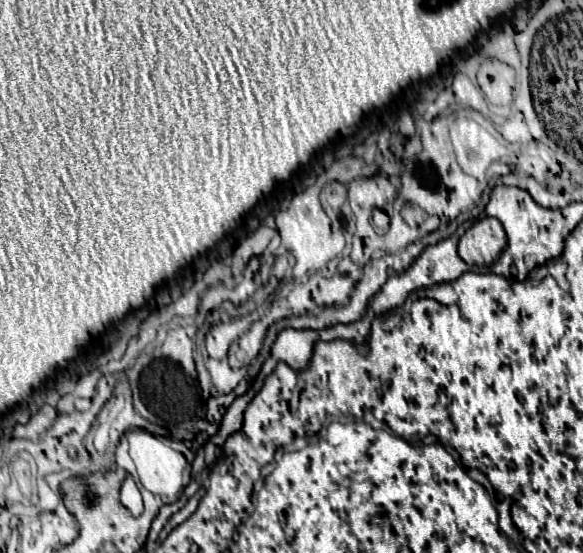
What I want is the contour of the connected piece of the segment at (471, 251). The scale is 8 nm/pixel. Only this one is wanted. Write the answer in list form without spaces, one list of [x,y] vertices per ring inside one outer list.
[[[485,217],[465,231],[457,253],[467,265],[491,265],[505,245],[503,225],[493,217]]]

